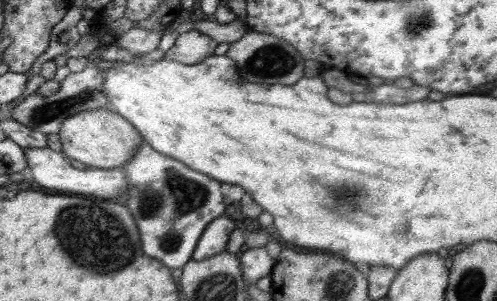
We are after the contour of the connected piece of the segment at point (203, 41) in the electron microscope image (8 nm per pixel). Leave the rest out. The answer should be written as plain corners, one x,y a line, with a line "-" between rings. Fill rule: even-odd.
193,29
178,35
173,47
164,52
164,58
183,64
197,64
213,56
218,44
219,41

